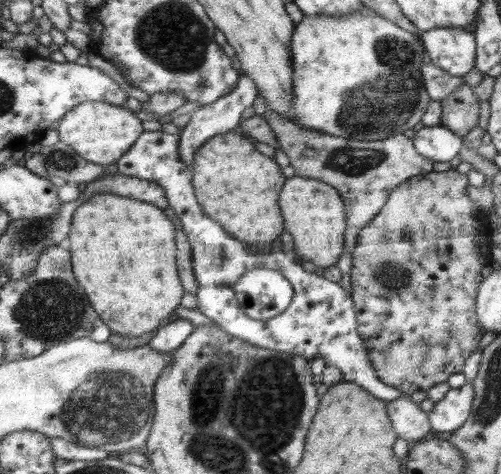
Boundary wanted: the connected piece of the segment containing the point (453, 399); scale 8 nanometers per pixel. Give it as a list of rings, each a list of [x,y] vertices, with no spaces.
[[[470,382],[460,388],[451,388],[444,398],[434,403],[434,408],[428,413],[432,430],[446,436],[459,429],[474,412],[474,400],[475,388]]]

